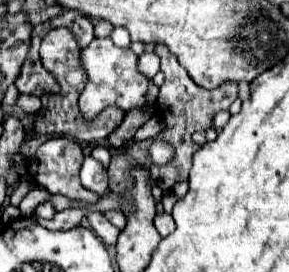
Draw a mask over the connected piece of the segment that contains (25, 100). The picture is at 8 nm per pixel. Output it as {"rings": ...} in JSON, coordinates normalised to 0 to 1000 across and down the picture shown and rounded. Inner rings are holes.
{"rings":[[[62,349],[55,386],[76,393],[76,408],[90,408],[90,415],[125,415],[138,401],[138,364],[111,357],[111,349]]]}

